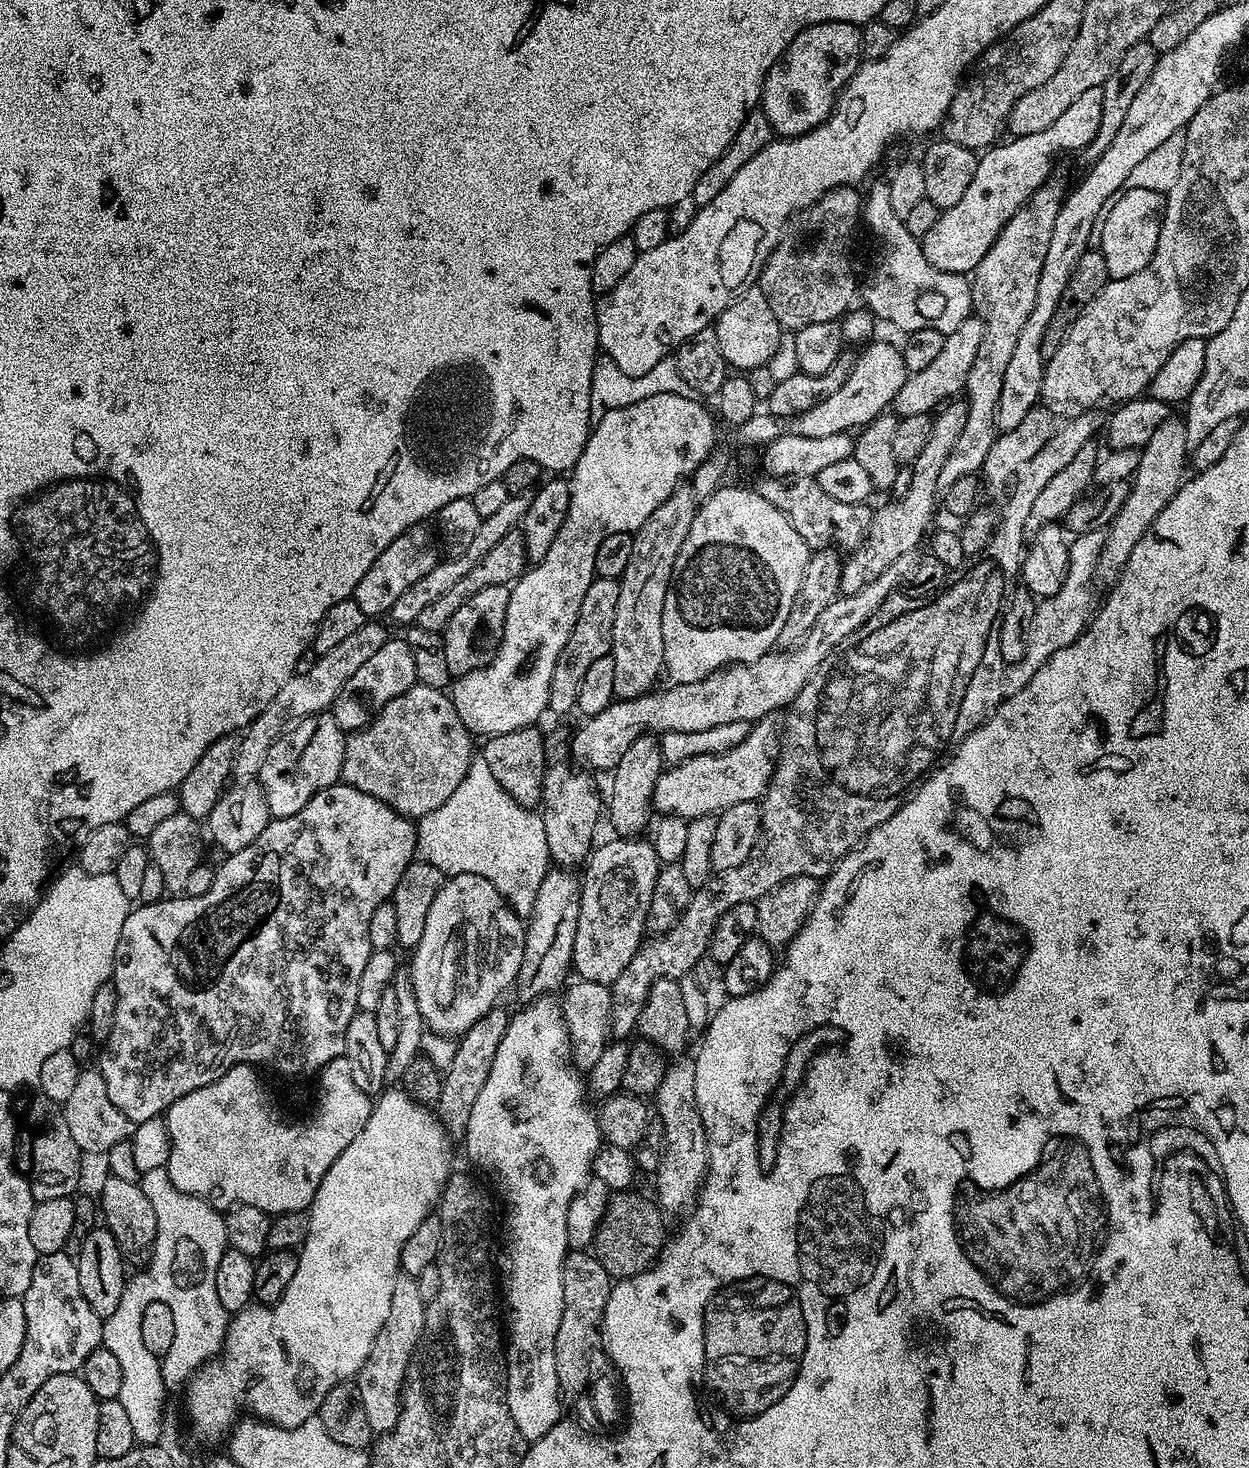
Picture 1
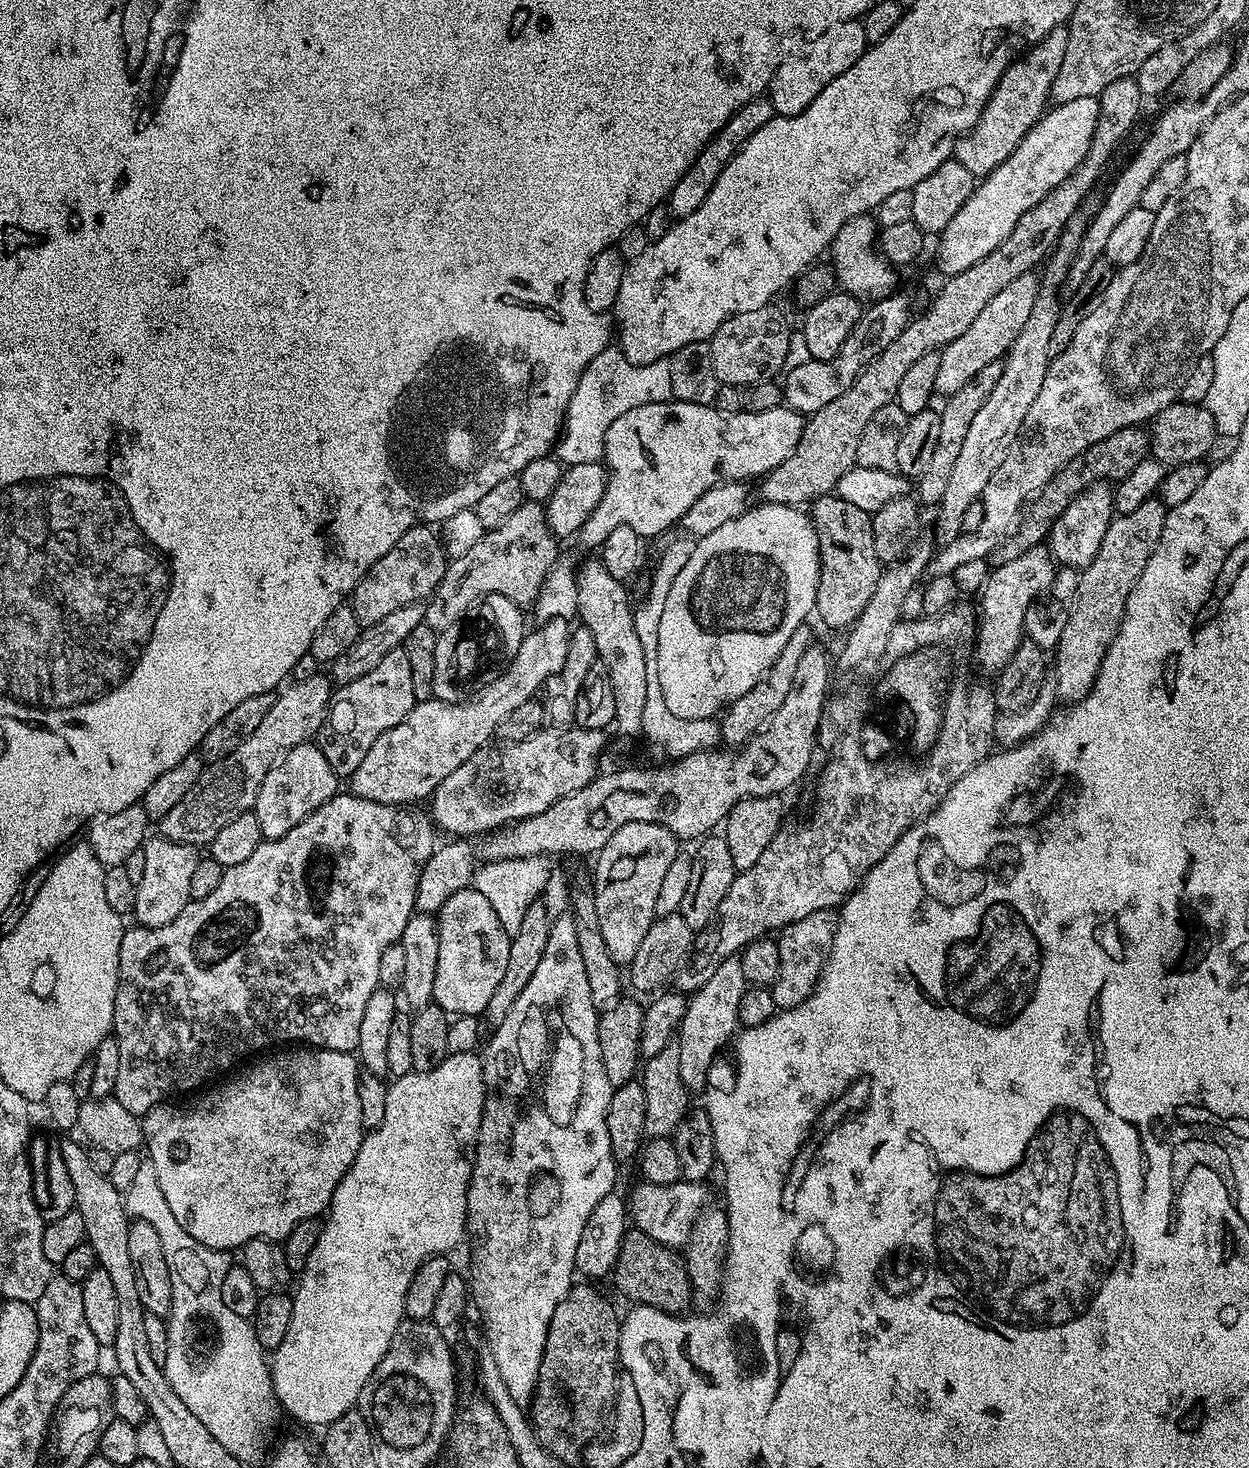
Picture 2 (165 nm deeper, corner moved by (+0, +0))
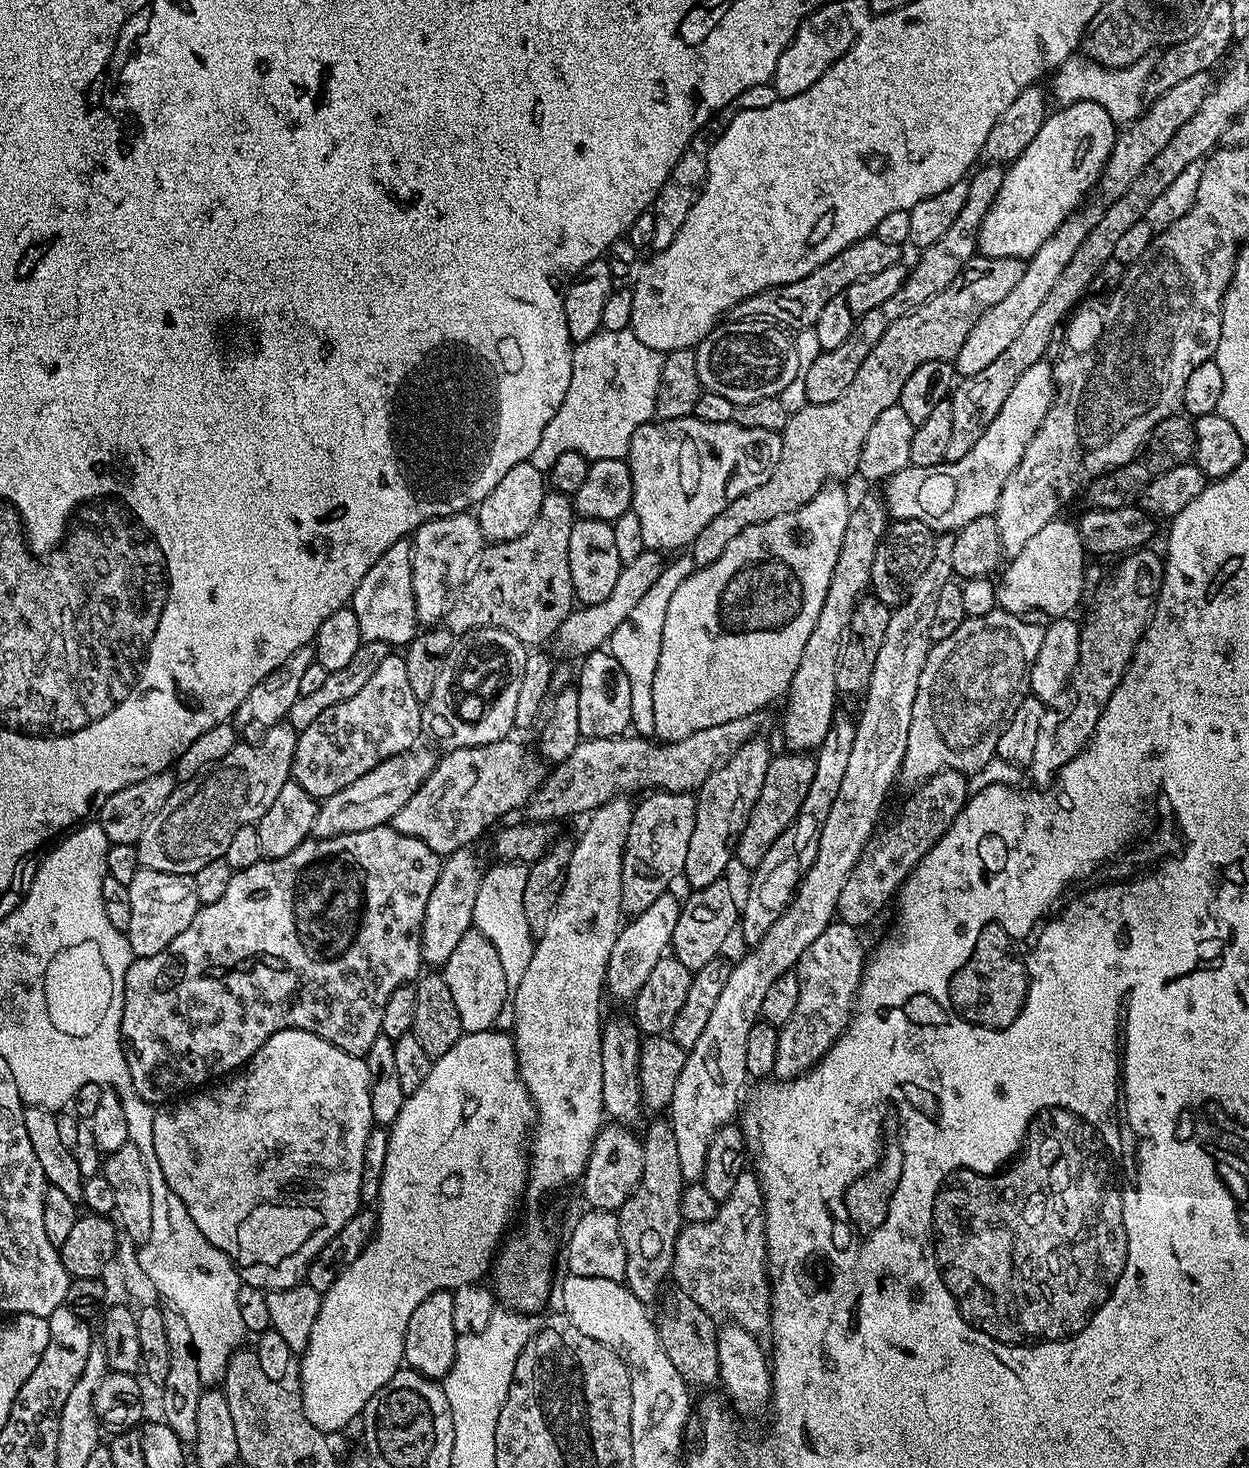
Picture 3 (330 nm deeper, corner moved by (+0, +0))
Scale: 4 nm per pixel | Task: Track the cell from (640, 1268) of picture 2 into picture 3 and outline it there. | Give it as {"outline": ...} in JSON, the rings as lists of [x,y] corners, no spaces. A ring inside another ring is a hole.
{"outline":[[[673,1287],[671,1291],[665,1291],[659,1297],[660,1313],[655,1313],[654,1316],[662,1350],[666,1350],[666,1358],[674,1362],[678,1374],[682,1374],[682,1378],[689,1386],[712,1383],[715,1385],[720,1378],[717,1321],[706,1310],[702,1310],[702,1306],[698,1306],[698,1302],[694,1302],[694,1298],[690,1298],[690,1294],[686,1294],[681,1288]]]}

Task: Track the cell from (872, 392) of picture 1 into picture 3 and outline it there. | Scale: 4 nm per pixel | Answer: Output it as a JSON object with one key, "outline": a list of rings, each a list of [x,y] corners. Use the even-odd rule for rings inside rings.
{"outline":[[[694,415],[673,420],[653,419],[637,426],[632,431],[626,459],[634,482],[630,511],[638,514],[645,549],[661,554],[687,549],[694,538],[698,538],[708,518],[718,518],[734,498],[746,494],[746,490],[754,490],[754,486],[762,486],[762,482],[774,474],[780,455],[780,433],[766,429],[748,429],[726,422],[702,422]]]}

